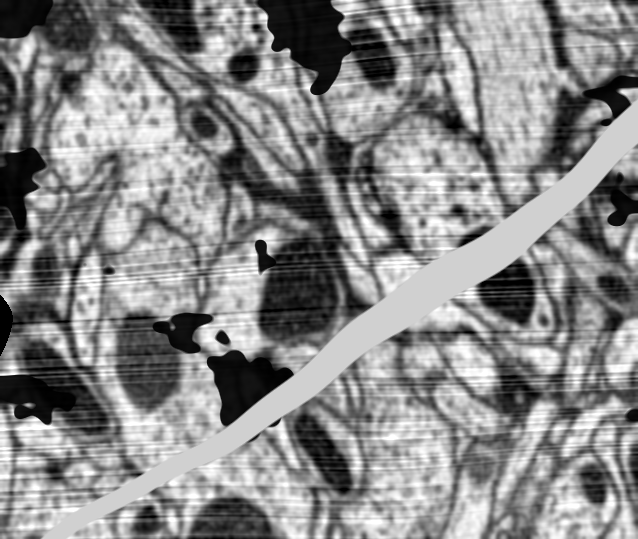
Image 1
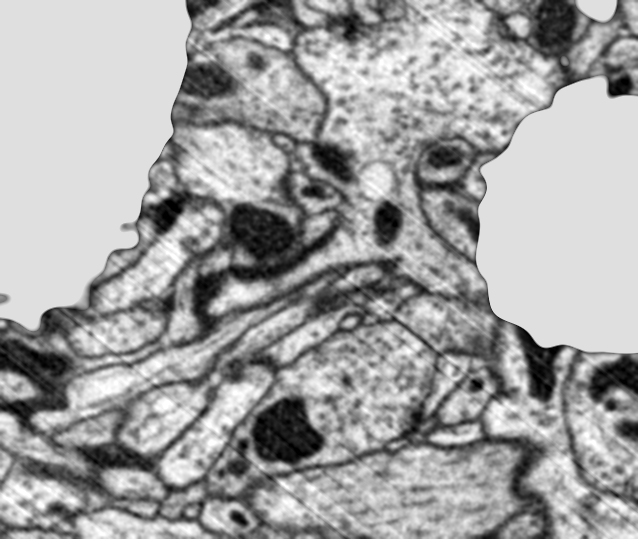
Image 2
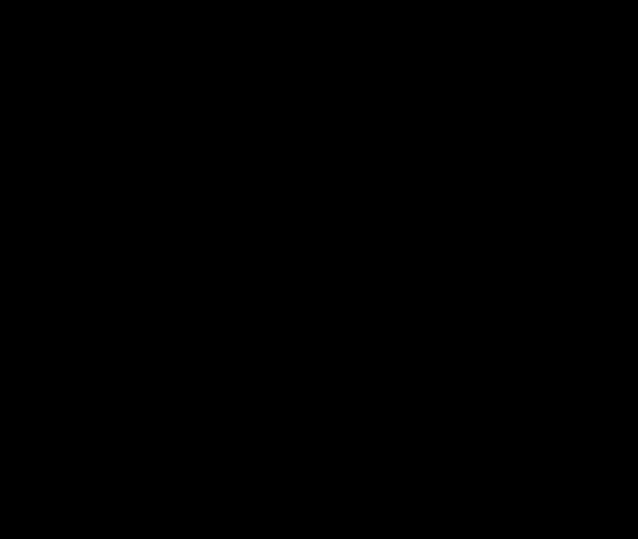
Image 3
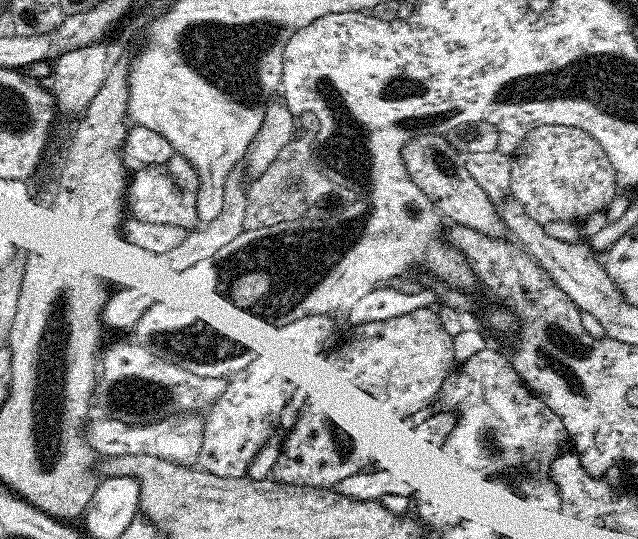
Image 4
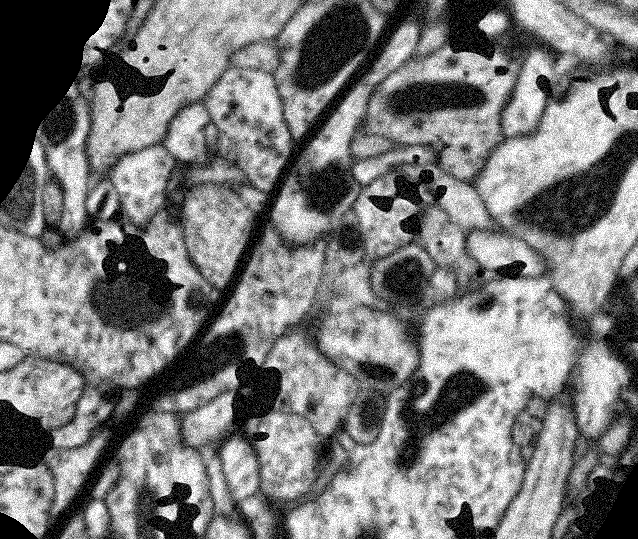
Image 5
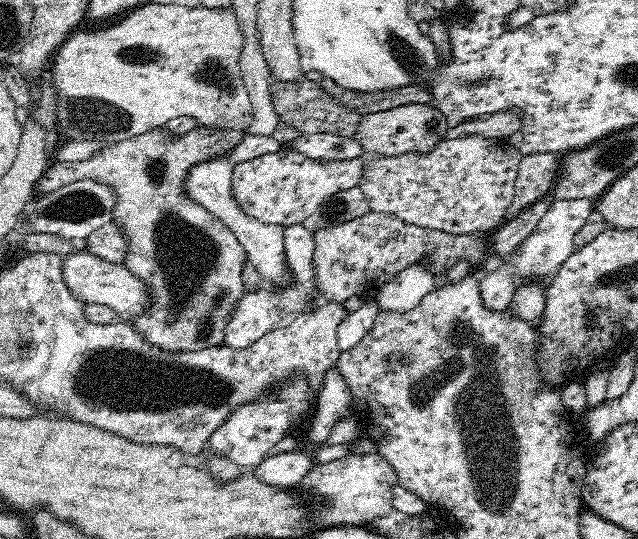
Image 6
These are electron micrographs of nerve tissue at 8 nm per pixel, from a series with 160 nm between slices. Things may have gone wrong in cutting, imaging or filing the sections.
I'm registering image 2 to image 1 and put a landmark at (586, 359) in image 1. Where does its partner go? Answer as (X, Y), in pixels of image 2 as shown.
(207, 505)

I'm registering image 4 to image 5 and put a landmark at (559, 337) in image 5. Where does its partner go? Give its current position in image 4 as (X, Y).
(316, 9)

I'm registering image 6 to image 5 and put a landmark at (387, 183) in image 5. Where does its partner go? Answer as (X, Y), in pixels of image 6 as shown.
(271, 208)

